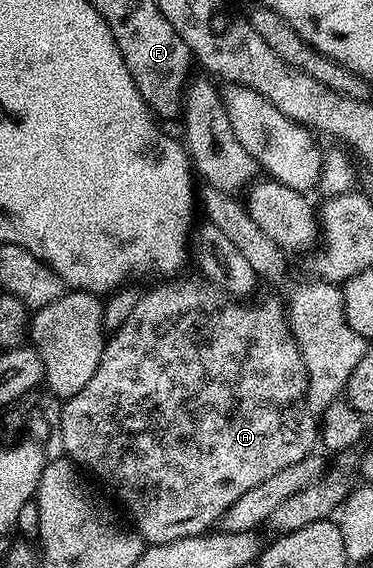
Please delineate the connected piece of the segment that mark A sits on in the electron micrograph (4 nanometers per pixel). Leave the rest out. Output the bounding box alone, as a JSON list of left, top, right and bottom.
[57,276,317,546]

